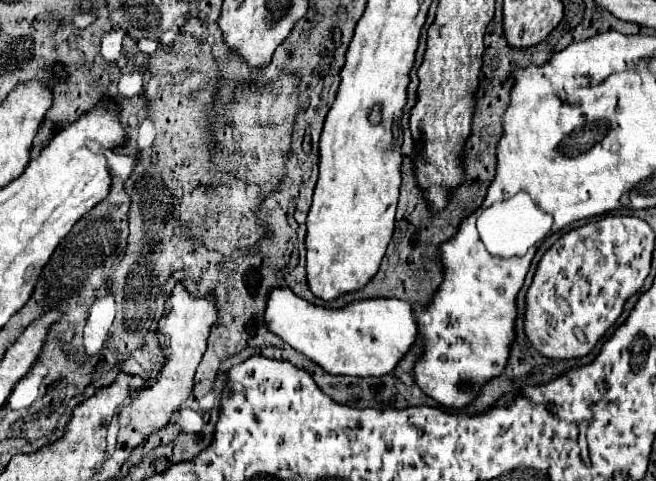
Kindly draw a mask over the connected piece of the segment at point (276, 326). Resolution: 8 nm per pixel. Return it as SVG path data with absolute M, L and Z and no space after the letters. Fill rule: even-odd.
M289 286L271 288L265 300L265 328L279 336L287 346L295 348L315 364L319 364L329 374L347 374L347 376L377 376L393 372L399 358L409 350L409 346L417 338L417 324L413 322L411 304L397 298L373 298L373 300L359 300L351 302L345 308L329 310L323 306L315 306L303 298L299 298Z

